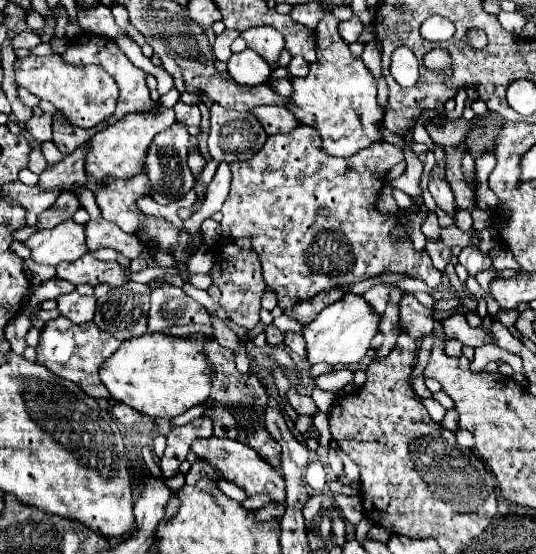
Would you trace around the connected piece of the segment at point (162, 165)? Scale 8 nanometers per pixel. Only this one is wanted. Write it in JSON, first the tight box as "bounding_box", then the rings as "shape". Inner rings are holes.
{"bounding_box":[143,122,193,204],"shape":[[[175,122],[171,128],[159,132],[147,154],[145,154],[145,160],[143,160],[143,172],[147,174],[149,182],[151,182],[151,196],[155,202],[159,204],[171,204],[171,202],[177,202],[183,198],[183,194],[191,192],[193,190],[193,172],[189,170],[187,166],[187,146],[189,146],[189,132],[185,128],[185,124],[181,122]]]}

